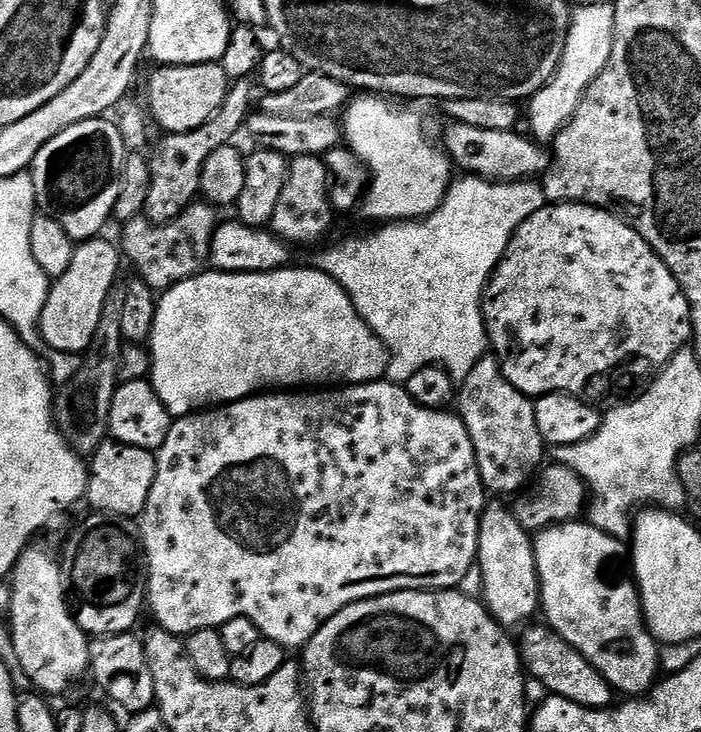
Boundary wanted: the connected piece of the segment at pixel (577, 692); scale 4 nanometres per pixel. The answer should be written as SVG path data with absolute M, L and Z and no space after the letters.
M547 626L523 629L524 637L519 637L520 660L524 664L524 671L529 677L532 676L545 689L545 693L561 696L570 702L574 702L583 708L607 708L613 703L614 689L608 685L606 678L574 650L557 632Z

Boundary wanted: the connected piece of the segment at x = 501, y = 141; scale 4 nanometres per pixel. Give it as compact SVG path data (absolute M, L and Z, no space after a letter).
M453 123L452 148L450 159L457 169L484 180L503 182L505 180L527 181L528 176L543 177L550 163L550 152L539 148L532 140L519 136L519 131L503 132L502 130L478 130L474 126Z

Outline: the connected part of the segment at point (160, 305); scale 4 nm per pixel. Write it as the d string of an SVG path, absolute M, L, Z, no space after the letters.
M285 266L274 272L218 272L205 270L199 276L192 276L167 289L159 297L156 305L156 317L150 337L150 383L158 398L173 416L190 416L194 412L207 410L213 406L233 404L235 400L244 400L247 396L255 396L265 390L304 390L309 386L347 386L350 384L370 384L379 380L388 371L388 349L384 347L374 334L374 330L358 314L354 302L334 282L332 276L319 272L315 266L308 268L292 268Z

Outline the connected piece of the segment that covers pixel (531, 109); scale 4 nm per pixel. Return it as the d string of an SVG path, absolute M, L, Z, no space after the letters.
M584 4L578 7L572 14L572 25L568 28L568 41L564 47L564 56L560 59L560 68L556 75L552 77L551 82L539 88L535 94L530 97L526 104L526 124L536 132L549 132L555 134L561 132L570 121L572 115L578 110L582 102L584 92L598 78L598 74L610 62L610 50L614 46L614 7L608 4Z

